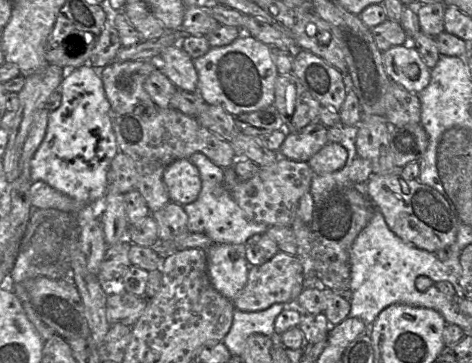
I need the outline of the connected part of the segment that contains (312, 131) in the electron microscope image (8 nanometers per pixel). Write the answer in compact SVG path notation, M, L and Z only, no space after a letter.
M314 121L297 132L287 134L277 151L278 155L295 161L308 162L329 142L327 129L321 122Z

